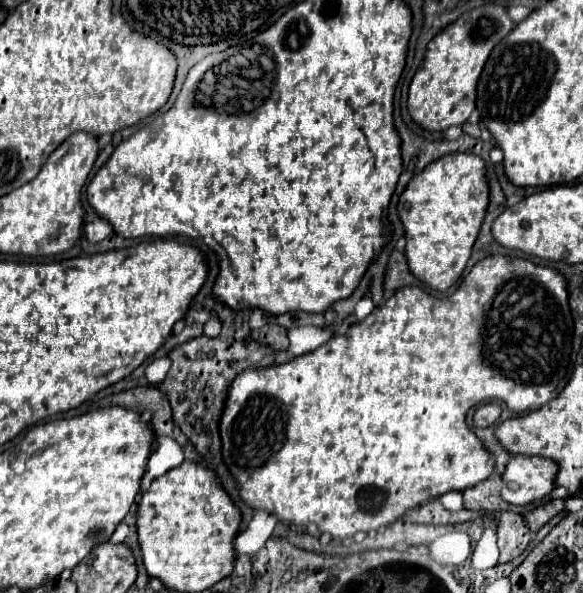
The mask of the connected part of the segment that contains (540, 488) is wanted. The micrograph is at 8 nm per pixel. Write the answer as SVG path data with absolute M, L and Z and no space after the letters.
M511 456L501 476L501 498L509 504L531 504L553 490L555 462L541 456Z

